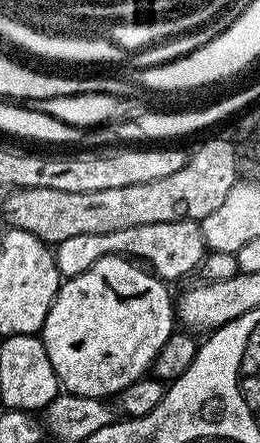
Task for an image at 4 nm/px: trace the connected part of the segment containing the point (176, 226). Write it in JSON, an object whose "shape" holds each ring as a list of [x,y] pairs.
{"shape":[[[182,219],[172,223],[137,225],[133,229],[117,229],[117,233],[80,233],[78,237],[69,237],[69,241],[57,244],[54,253],[55,264],[63,279],[72,279],[85,273],[85,269],[101,261],[101,257],[121,255],[142,261],[160,279],[172,281],[171,279],[179,279],[182,275],[194,272],[198,268],[203,261],[205,244],[200,224]]]}

